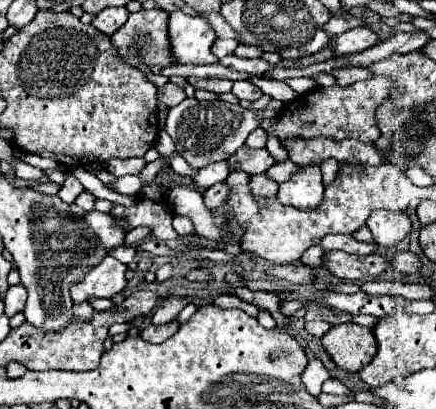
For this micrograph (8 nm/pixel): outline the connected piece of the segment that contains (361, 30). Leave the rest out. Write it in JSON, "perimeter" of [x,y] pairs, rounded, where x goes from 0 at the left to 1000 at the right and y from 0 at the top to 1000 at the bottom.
{"perimeter":[[[814,66],[768,90],[764,125],[773,134],[805,134],[828,130],[833,120],[846,120],[851,110],[865,110],[874,95],[865,81],[856,81],[846,66]]]}

